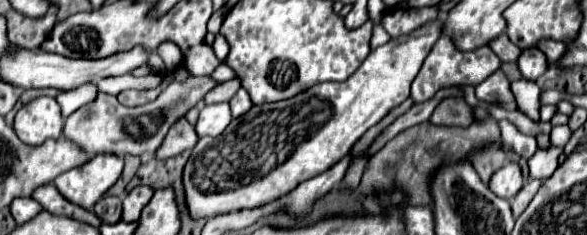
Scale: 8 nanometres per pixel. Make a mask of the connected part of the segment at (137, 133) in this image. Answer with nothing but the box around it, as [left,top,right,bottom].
[64,77,216,157]

